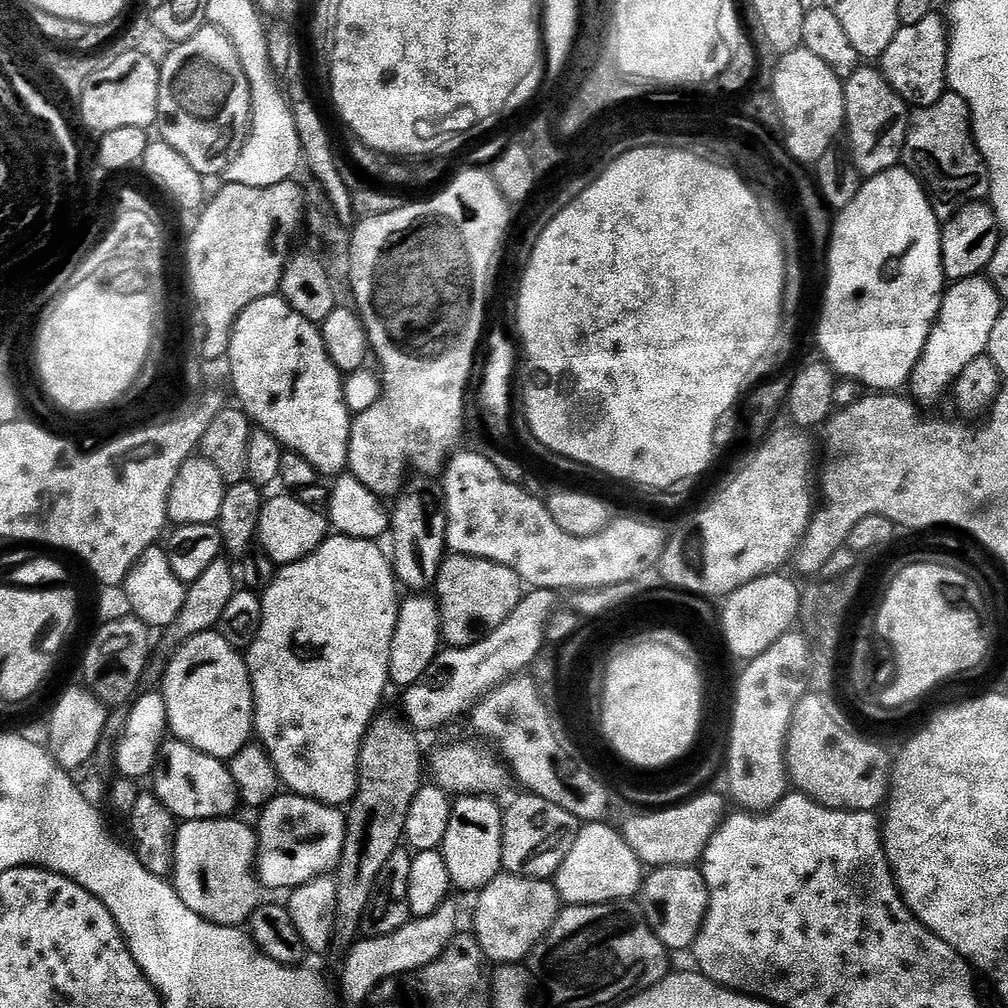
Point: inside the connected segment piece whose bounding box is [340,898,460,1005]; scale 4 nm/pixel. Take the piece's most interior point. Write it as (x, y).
(423, 939)

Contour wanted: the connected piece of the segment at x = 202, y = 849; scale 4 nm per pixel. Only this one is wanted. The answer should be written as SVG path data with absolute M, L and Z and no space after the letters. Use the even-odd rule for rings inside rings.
M236 819L186 820L177 827L172 838L170 883L176 889L178 898L190 910L194 910L194 914L227 928L243 925L258 906L258 900L252 897L256 855L254 828L251 823L243 824Z

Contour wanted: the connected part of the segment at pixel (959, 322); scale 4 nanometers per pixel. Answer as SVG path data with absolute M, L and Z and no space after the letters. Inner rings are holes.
M983 275L957 280L945 291L922 358L918 358L912 371L910 389L917 401L938 399L947 387L955 385L958 374L962 374L974 358L987 353L990 333L994 331L994 322L998 322L1001 307L998 290Z

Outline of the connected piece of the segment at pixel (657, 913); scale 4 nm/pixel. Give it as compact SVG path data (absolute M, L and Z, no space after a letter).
M699 867L657 868L649 871L642 881L638 893L643 923L648 925L656 939L665 949L676 952L691 949L696 935L708 916L708 887L703 871Z

